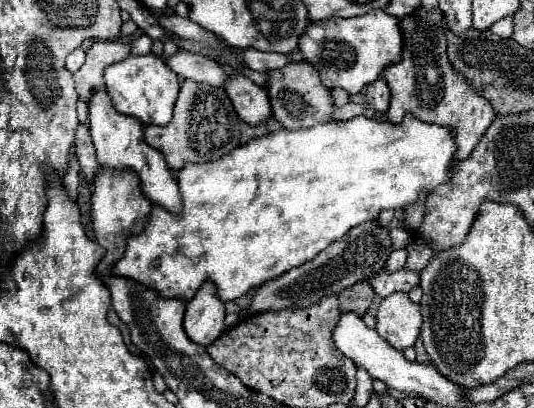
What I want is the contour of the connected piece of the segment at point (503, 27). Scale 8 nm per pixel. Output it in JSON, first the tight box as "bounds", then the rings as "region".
{"bounds":[490,16,514,39],"region":[[[508,16],[506,20],[498,20],[498,24],[493,24],[490,30],[503,39],[511,38],[512,32],[514,32],[514,24],[512,24],[512,18]]]}

